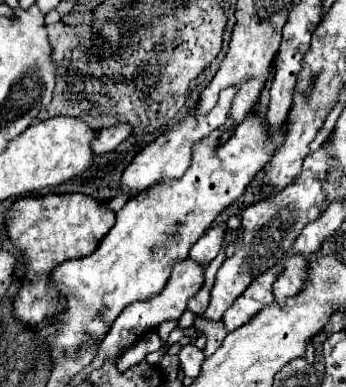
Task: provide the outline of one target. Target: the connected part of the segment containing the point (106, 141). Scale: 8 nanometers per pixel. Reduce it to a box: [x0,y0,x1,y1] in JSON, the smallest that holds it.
[91,125,129,155]

